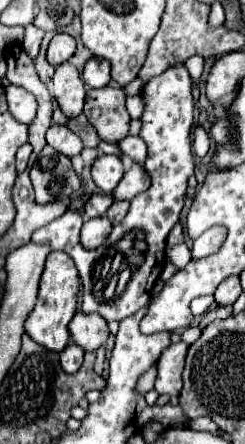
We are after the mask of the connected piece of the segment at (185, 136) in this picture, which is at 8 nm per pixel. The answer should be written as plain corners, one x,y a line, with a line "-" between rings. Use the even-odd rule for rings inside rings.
173,65
167,73
153,77
141,91
145,99
141,137
149,147
145,171
151,177
151,187
133,197
125,221
115,225
109,239
95,251
87,251
79,243
79,227
83,217
75,211
63,213
55,221
39,227
33,235
33,243
49,243
51,249
65,251
79,271
83,281
83,313
97,313
105,321
121,321
135,315
147,305
151,289
165,265
165,241
173,225
179,221
179,213
185,201
187,179
193,175
191,153
191,125
193,125
193,95
191,79
185,65

